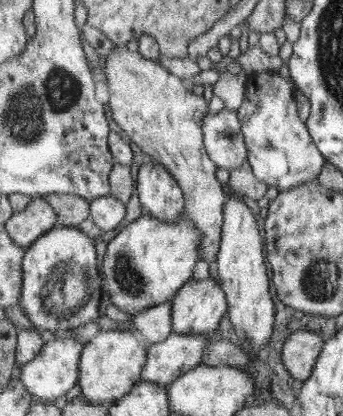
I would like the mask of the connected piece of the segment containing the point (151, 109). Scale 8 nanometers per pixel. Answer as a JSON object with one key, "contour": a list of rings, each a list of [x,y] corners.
{"contour":[[[114,45],[114,51],[105,59],[104,70],[109,86],[111,117],[117,125],[132,139],[147,157],[166,165],[183,187],[185,196],[185,214],[202,230],[200,260],[207,263],[217,261],[221,241],[223,240],[224,205],[228,202],[227,186],[216,178],[217,164],[208,154],[204,142],[204,118],[208,117],[208,102],[203,96],[196,96],[191,91],[191,84],[172,74],[164,65],[144,57],[140,51],[132,52],[126,45]]]}

